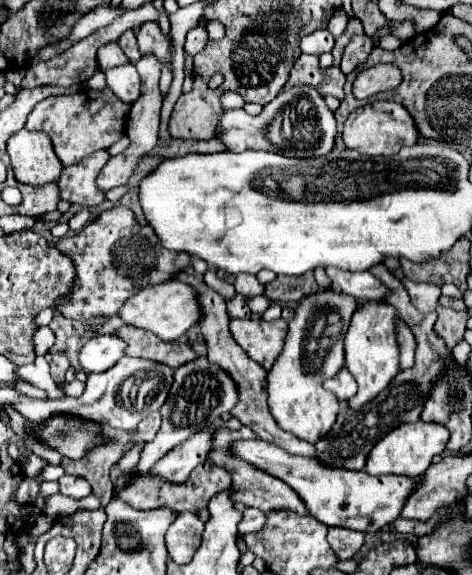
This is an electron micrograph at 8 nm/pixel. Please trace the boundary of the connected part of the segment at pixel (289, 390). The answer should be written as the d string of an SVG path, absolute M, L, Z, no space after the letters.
M334 288L306 296L294 308L294 318L288 322L284 350L268 372L268 404L282 430L314 444L336 422L340 402L332 392L322 388L326 378L332 378L344 366L344 334L358 306L354 296L336 292Z

